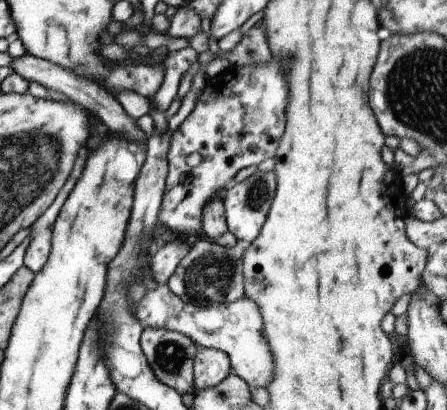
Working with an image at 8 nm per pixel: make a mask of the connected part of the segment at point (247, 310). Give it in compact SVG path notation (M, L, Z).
M157 285L139 299L135 317L143 327L161 327L167 331L175 331L189 337L196 346L226 353L232 368L231 373L241 377L249 387L267 387L267 383L271 383L273 379L275 367L267 339L263 335L263 319L259 315L259 307L244 295L229 303L197 307L191 303L183 303L169 291L167 285Z

